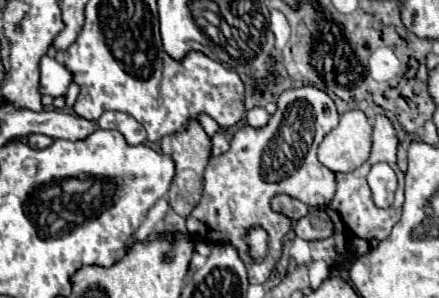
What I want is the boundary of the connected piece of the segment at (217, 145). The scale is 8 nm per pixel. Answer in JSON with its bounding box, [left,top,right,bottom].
[212,130,230,156]

